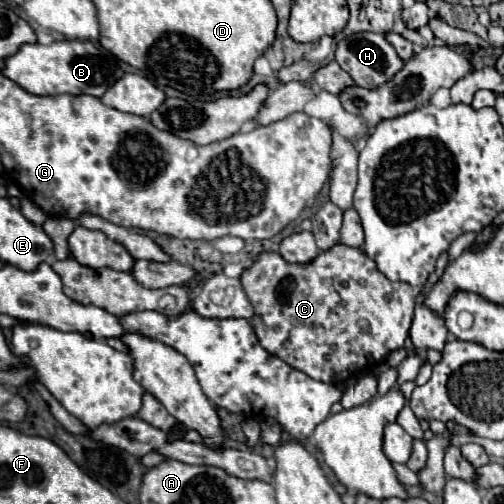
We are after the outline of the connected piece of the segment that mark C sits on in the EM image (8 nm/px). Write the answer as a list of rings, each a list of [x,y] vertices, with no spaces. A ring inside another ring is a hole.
[[[341,242],[309,264],[289,264],[277,252],[261,252],[239,280],[255,308],[249,322],[259,344],[313,380],[335,386],[355,376],[355,364],[377,368],[389,352],[403,348],[413,322],[415,290],[389,280],[365,252]]]

